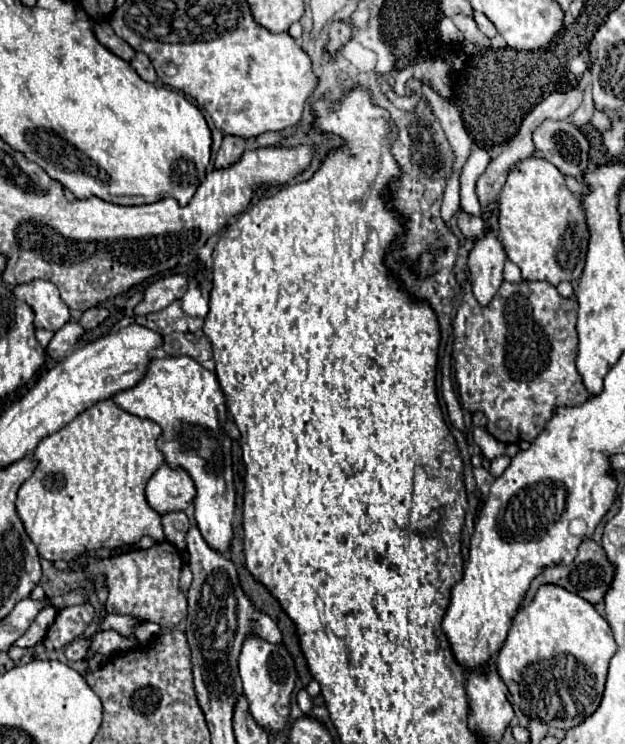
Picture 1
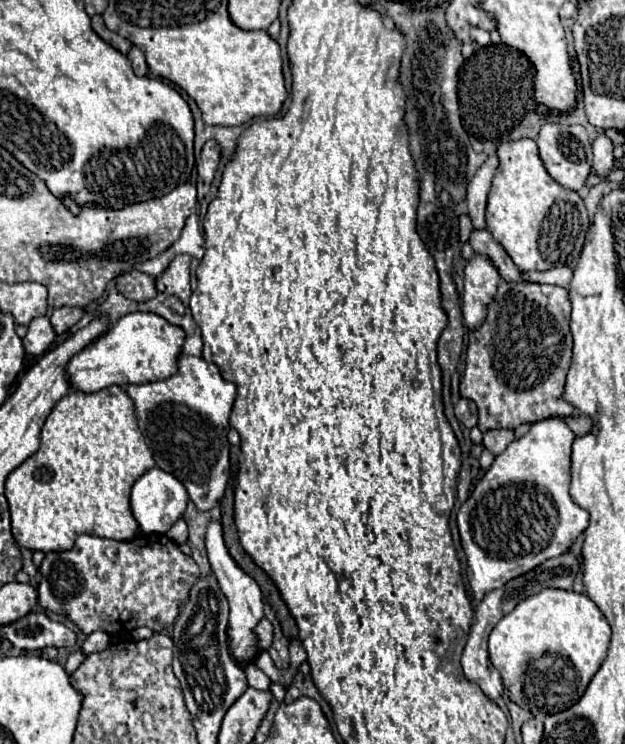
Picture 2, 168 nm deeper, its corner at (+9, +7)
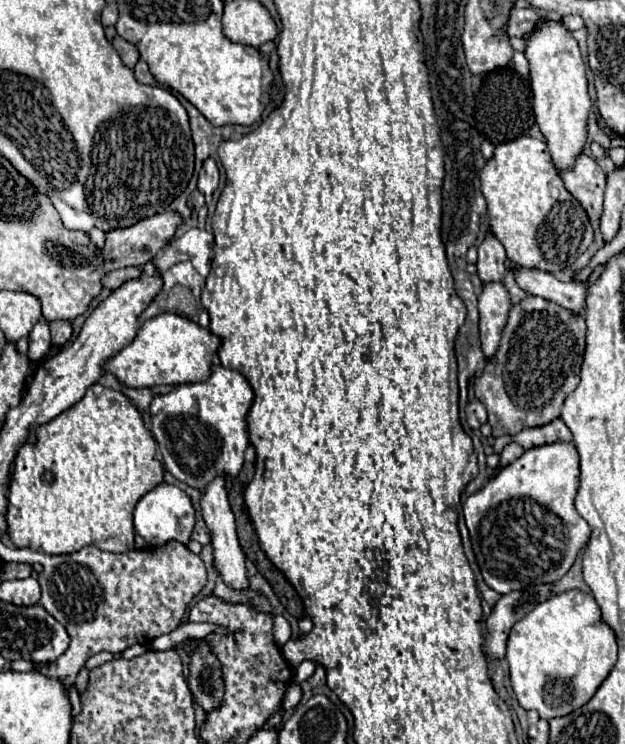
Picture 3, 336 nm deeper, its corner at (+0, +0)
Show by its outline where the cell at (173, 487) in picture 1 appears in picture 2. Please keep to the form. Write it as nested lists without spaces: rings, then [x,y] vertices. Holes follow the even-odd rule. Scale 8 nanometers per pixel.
[[[151,468],[147,470],[135,484],[133,484],[133,492],[131,492],[131,514],[135,516],[135,520],[139,522],[139,528],[145,534],[167,534],[171,524],[163,524],[163,516],[171,516],[171,522],[177,522],[185,508],[187,508],[189,496],[185,486],[169,472],[163,472],[161,468]]]

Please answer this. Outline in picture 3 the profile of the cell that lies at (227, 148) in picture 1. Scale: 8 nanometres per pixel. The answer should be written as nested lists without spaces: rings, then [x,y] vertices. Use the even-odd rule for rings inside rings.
[[[207,159],[199,172],[197,188],[206,197],[211,196],[218,188],[220,174],[214,159]]]

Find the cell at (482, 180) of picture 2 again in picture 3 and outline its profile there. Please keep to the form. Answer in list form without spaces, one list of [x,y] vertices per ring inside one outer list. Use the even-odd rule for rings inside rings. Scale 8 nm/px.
[[[488,229],[484,241],[478,245],[478,275],[482,283],[502,281],[506,275],[506,251],[502,243]]]

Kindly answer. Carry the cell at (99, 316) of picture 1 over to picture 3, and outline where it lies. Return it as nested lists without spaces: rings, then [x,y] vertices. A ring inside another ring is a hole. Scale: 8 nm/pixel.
[[[52,321],[50,331],[52,331],[52,343],[62,347],[72,337],[72,323],[68,323],[68,321]]]

